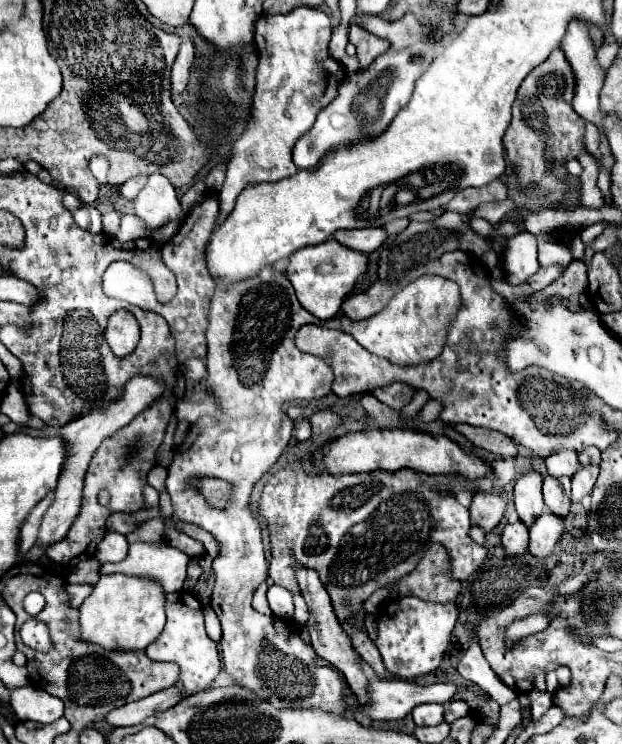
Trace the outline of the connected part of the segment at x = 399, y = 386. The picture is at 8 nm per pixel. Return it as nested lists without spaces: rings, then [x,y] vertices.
[[[392,382],[392,384],[386,384],[386,386],[382,386],[382,388],[376,388],[372,394],[374,394],[380,402],[384,402],[386,406],[390,406],[390,408],[394,408],[394,410],[400,410],[400,408],[404,408],[404,406],[412,400],[414,392],[416,392],[416,390],[414,390],[412,386],[408,386],[408,384]]]

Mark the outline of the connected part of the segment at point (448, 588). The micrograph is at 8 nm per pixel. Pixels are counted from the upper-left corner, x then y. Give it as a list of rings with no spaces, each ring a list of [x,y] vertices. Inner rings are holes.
[[[432,544],[418,562],[416,570],[404,576],[404,580],[400,580],[400,584],[392,594],[394,596],[416,594],[422,596],[424,600],[436,602],[454,600],[460,592],[462,582],[452,578],[450,570],[452,570],[450,552],[446,550],[446,546]]]

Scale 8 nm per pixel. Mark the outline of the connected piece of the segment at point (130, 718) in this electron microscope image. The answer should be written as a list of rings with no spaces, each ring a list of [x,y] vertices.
[[[168,688],[164,692],[158,692],[158,694],[152,694],[148,698],[142,698],[142,700],[136,700],[132,704],[126,704],[126,706],[120,706],[112,712],[106,714],[106,722],[114,728],[118,726],[134,726],[134,724],[142,724],[148,716],[160,712],[160,710],[168,710],[170,706],[178,704],[182,700],[180,692],[176,692],[176,688]]]

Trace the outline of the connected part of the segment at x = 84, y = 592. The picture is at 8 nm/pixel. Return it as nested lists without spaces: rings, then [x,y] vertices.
[[[68,584],[66,592],[68,592],[68,598],[70,598],[70,606],[78,608],[84,602],[84,598],[92,592],[92,586],[86,586],[86,584],[82,584],[82,586],[80,584]]]

